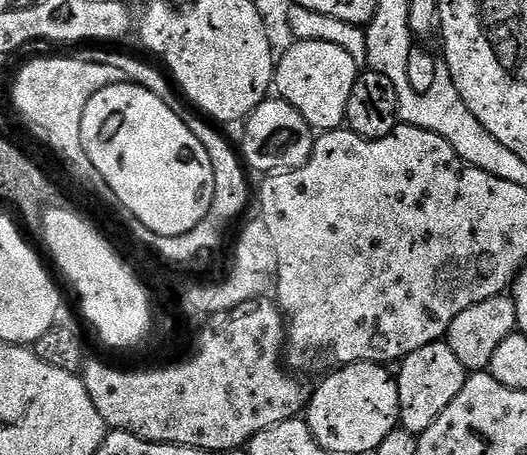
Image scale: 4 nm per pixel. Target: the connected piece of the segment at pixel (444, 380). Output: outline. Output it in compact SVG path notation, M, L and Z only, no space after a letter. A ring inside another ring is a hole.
M445 341L423 345L423 349L415 349L415 353L401 360L399 370L401 372L396 372L395 375L401 410L399 423L419 436L427 429L431 429L439 413L443 413L443 409L447 409L447 405L451 405L455 397L459 397L459 389L463 389L467 372L459 357L451 353L448 342Z

